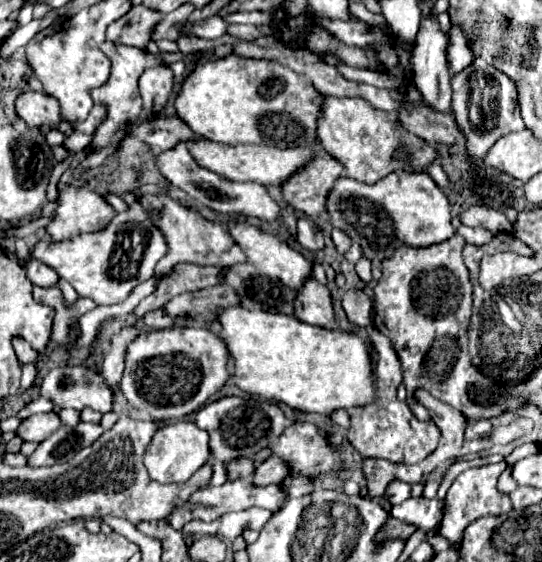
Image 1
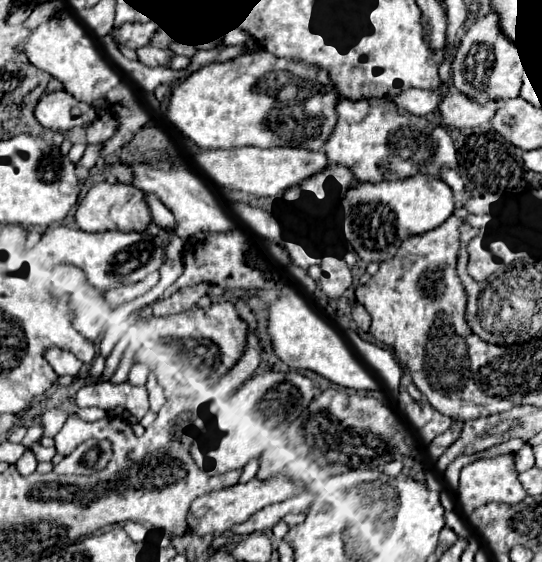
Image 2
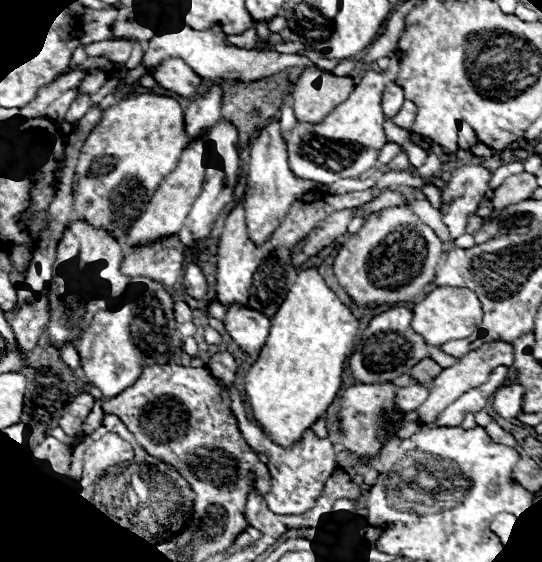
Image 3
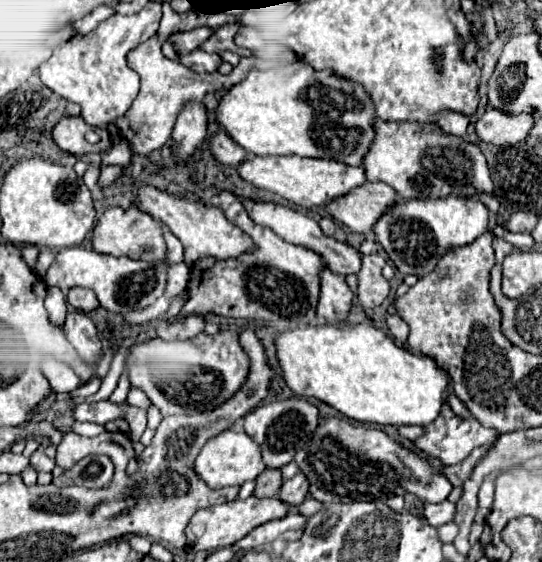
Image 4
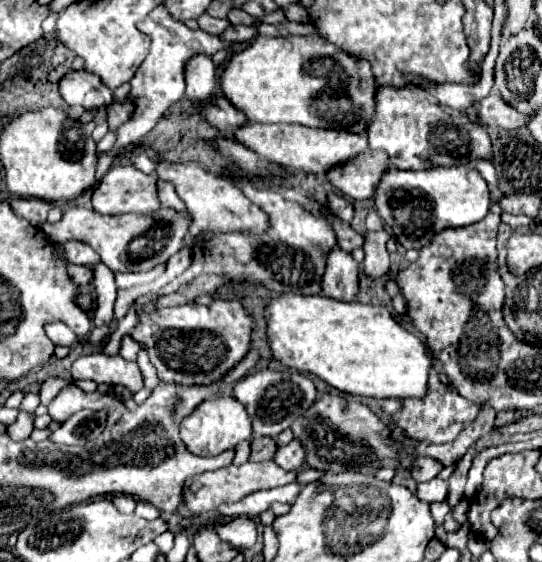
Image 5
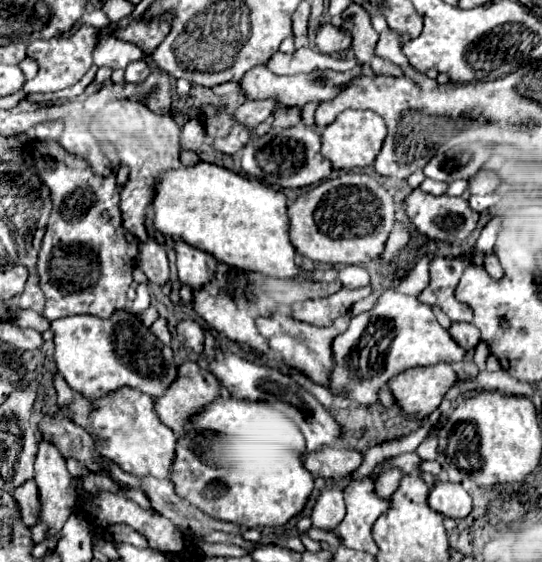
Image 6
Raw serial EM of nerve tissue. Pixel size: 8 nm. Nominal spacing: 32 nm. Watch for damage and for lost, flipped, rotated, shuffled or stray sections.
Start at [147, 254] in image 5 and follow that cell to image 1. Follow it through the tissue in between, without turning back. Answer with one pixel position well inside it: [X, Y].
[106, 265]

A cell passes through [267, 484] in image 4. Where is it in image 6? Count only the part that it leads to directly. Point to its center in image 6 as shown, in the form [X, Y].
[286, 117]

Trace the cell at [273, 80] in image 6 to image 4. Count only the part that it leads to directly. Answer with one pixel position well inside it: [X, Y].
[217, 526]

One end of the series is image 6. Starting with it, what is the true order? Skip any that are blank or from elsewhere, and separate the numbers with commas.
6, 1, 3, 5, 2, 4

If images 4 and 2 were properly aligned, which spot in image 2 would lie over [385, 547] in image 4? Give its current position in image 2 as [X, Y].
[379, 519]

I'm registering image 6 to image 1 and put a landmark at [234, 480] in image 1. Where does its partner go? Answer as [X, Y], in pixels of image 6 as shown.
[296, 106]

